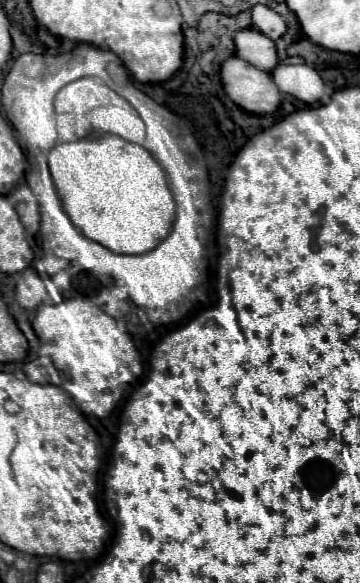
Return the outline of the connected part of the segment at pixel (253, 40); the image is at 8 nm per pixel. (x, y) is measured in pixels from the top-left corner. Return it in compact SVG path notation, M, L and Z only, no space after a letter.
M241 29L235 35L235 47L237 55L243 57L243 61L255 65L263 71L273 71L279 63L275 53L275 43L269 37L263 37L257 29Z

